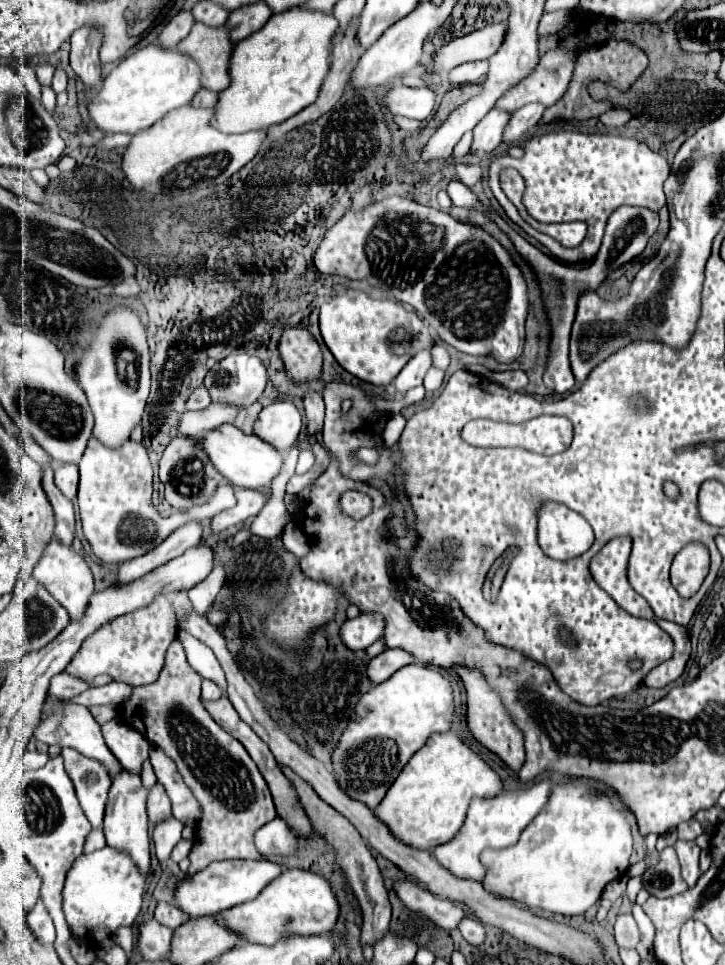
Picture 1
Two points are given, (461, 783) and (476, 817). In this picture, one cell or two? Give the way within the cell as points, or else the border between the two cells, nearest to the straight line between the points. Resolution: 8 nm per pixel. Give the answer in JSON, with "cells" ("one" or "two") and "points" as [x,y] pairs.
{"cells":"two","points":[[432,851],[436,847],[452,840],[457,835],[457,832],[460,832],[465,823],[471,800],[474,797],[492,798],[504,790]]}

